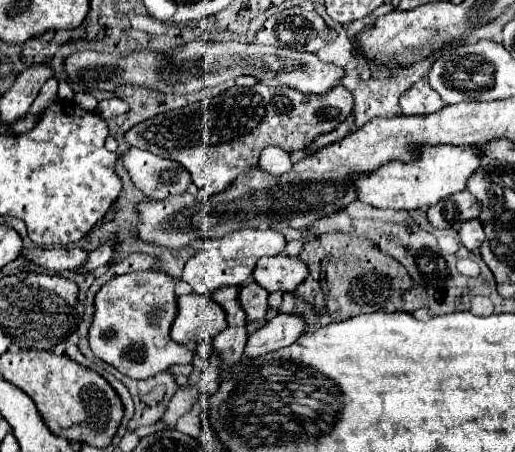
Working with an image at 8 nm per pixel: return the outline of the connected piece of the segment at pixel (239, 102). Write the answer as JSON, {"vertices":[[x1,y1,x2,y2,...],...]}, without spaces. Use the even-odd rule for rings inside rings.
{"vertices":[[262,83,254,87,234,85,218,97,190,103,134,125,124,133,124,141,130,147,174,159,188,169,198,189,212,195,228,189,242,171,256,167,264,147,276,145,288,153,302,151,318,135,336,129,352,113,352,107,352,95,338,91,338,87,324,95,304,95,296,89,268,87]]}

